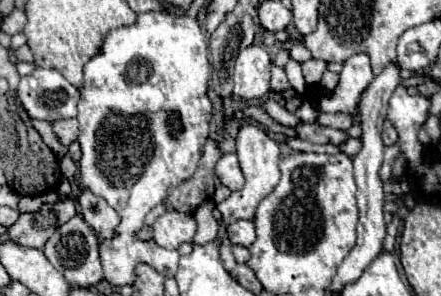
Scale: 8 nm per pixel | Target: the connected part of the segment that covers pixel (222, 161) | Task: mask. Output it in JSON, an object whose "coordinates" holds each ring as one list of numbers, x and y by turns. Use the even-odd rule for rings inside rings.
{"coordinates":[[223,154,219,158,219,162,215,164,215,174,221,180,221,184,227,186,229,190,239,190,245,184,245,178,243,178,241,168,239,168,237,154]]}

